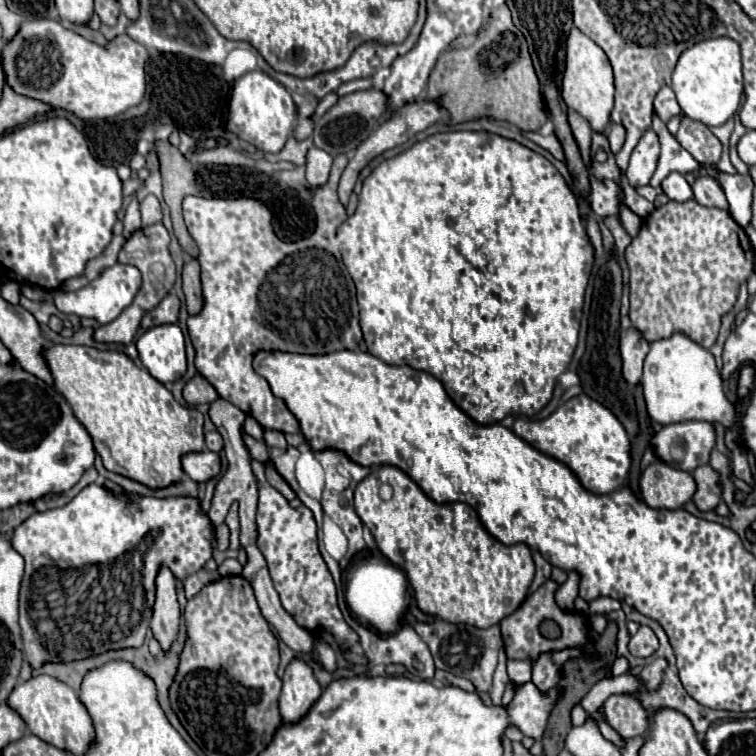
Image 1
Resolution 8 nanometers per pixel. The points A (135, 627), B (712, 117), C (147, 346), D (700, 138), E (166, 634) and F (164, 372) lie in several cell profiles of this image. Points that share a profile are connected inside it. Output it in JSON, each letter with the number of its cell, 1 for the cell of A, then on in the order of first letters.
{"A":1,"B":2,"C":3,"D":4,"E":5,"F":3}

